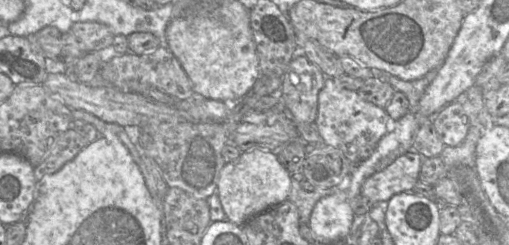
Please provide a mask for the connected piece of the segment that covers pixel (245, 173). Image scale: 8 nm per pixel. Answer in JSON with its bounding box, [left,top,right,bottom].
[216,150,291,226]

